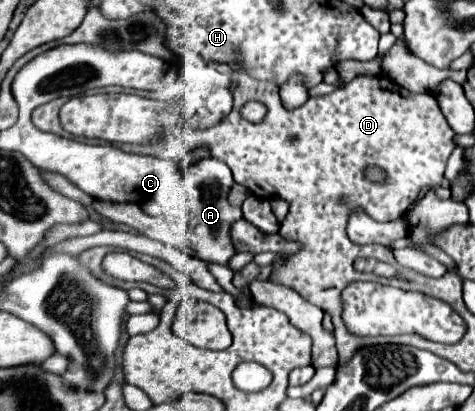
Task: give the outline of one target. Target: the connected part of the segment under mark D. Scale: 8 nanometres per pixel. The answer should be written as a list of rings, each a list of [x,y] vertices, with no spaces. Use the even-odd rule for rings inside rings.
[[[211,72],[209,82],[227,86],[233,92],[233,110],[211,128],[187,130],[185,154],[205,148],[209,158],[217,158],[231,168],[237,184],[243,184],[261,198],[279,196],[289,202],[289,216],[281,224],[279,234],[299,240],[303,250],[295,256],[279,254],[279,264],[273,264],[271,276],[301,290],[305,300],[331,314],[341,362],[353,356],[359,346],[391,343],[387,337],[360,338],[349,330],[337,330],[337,296],[351,282],[399,286],[399,280],[361,274],[353,268],[353,262],[361,256],[383,260],[383,246],[353,244],[345,234],[345,226],[353,210],[365,210],[377,222],[397,220],[423,188],[435,188],[443,182],[443,168],[447,156],[451,156],[449,148],[455,148],[455,132],[443,120],[435,96],[413,94],[403,88],[395,90],[379,76],[357,76],[343,90],[309,98],[297,110],[285,110],[279,88],[239,74],[235,74],[235,80],[237,86],[231,88],[229,76]],[[249,100],[261,102],[267,108],[261,122],[249,122],[241,116],[241,108]],[[369,166],[383,168],[385,182],[367,180],[365,168]]]

